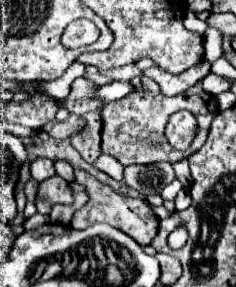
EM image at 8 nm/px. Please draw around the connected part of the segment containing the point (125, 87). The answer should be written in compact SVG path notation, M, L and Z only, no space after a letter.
M113 81L113 83L107 83L107 85L97 87L97 89L95 89L95 97L97 97L101 103L109 103L109 101L115 101L115 99L125 97L131 89L133 89L133 87L131 87L129 81L125 81L125 83Z

